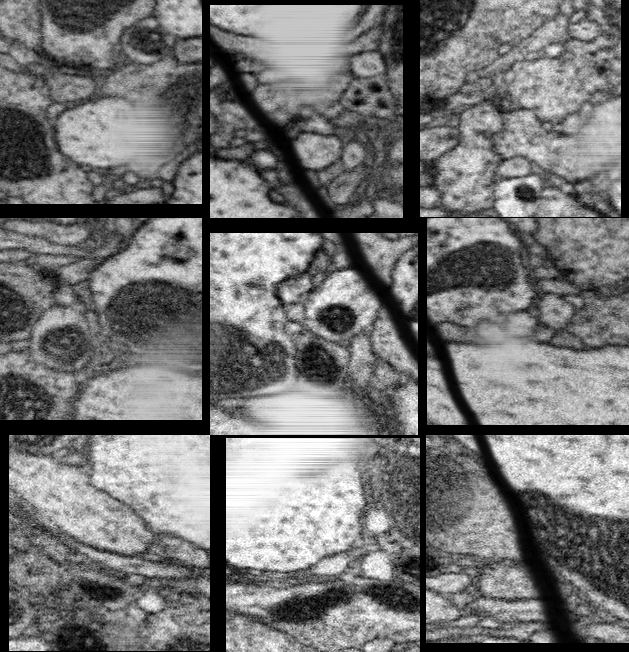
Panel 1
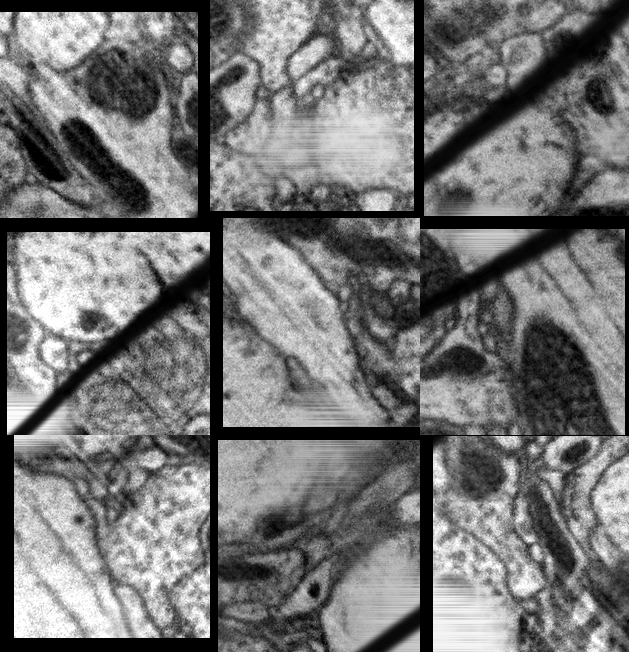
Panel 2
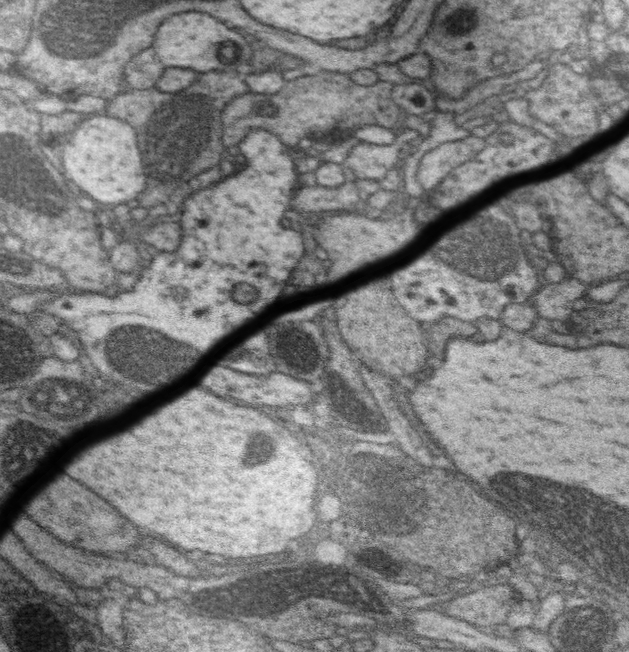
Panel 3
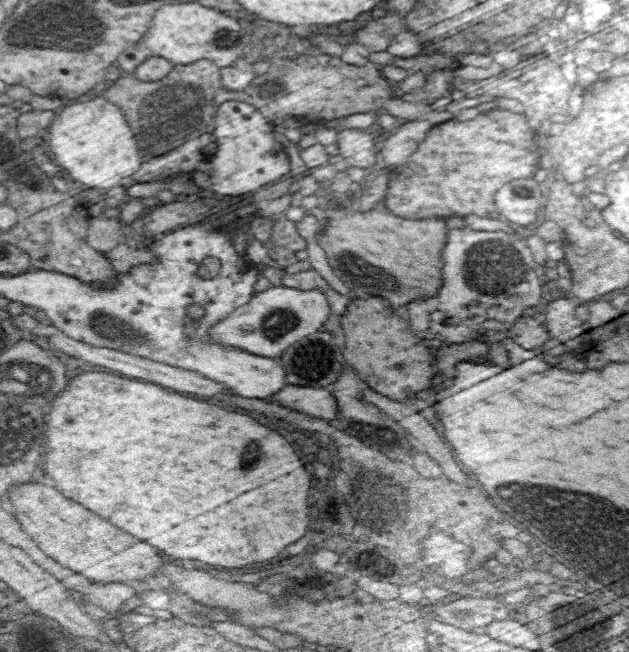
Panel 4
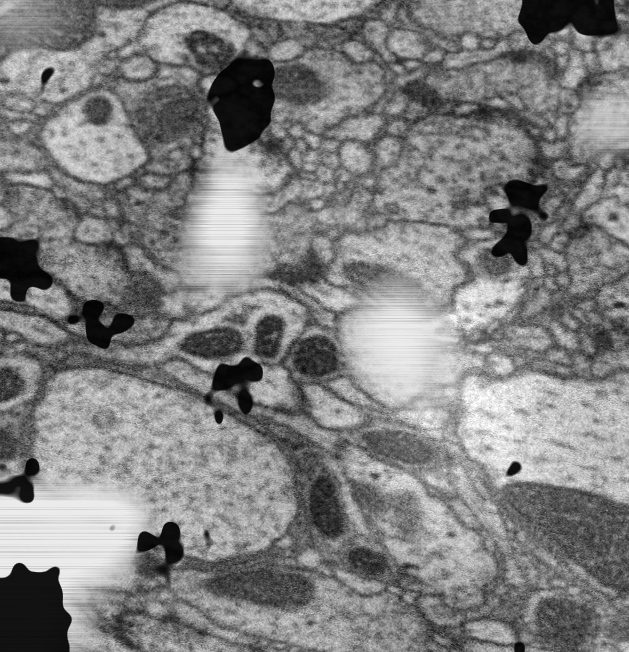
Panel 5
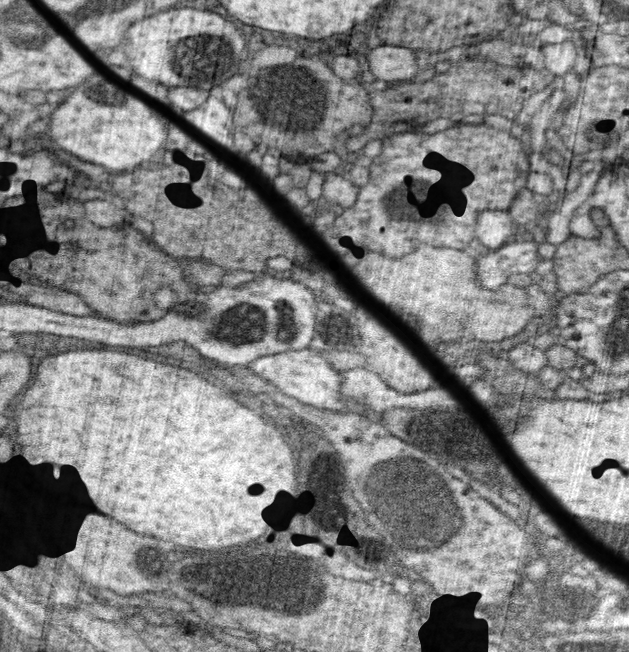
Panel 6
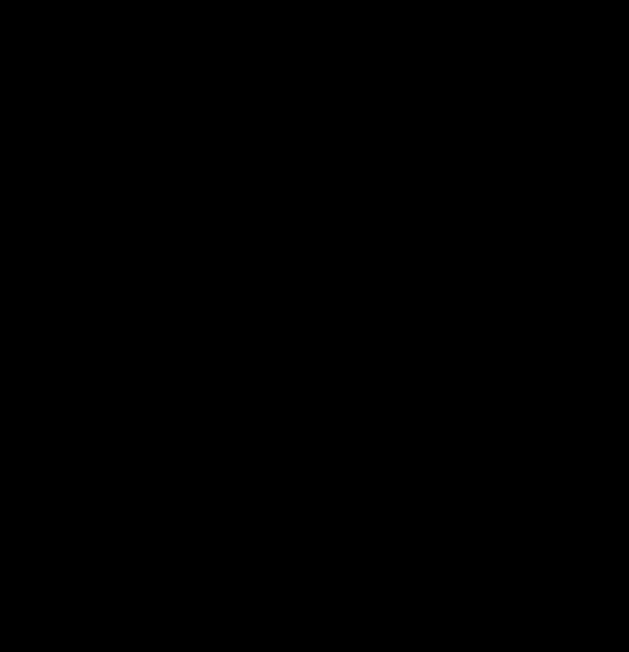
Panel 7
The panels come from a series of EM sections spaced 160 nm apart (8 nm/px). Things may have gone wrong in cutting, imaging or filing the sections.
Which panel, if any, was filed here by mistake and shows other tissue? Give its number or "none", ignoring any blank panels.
2

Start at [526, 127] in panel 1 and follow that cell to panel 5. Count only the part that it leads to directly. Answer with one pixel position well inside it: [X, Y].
[616, 104]

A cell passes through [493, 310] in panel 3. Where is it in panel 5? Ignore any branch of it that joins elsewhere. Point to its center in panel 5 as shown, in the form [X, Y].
[500, 279]

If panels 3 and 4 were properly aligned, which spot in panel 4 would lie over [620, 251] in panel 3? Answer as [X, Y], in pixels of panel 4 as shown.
[628, 264]

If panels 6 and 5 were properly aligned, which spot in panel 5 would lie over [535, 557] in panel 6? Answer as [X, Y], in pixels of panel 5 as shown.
[516, 576]

